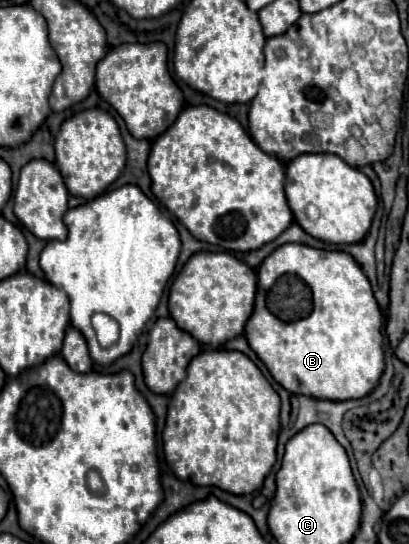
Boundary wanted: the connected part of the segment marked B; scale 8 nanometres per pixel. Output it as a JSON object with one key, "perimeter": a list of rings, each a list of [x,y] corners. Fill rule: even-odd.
{"perimeter":[[[284,244],[276,248],[258,268],[258,290],[254,312],[246,322],[244,336],[256,356],[266,364],[274,380],[292,394],[318,400],[358,400],[368,396],[382,372],[382,314],[372,294],[366,274],[346,252],[318,250],[304,244]]]}

